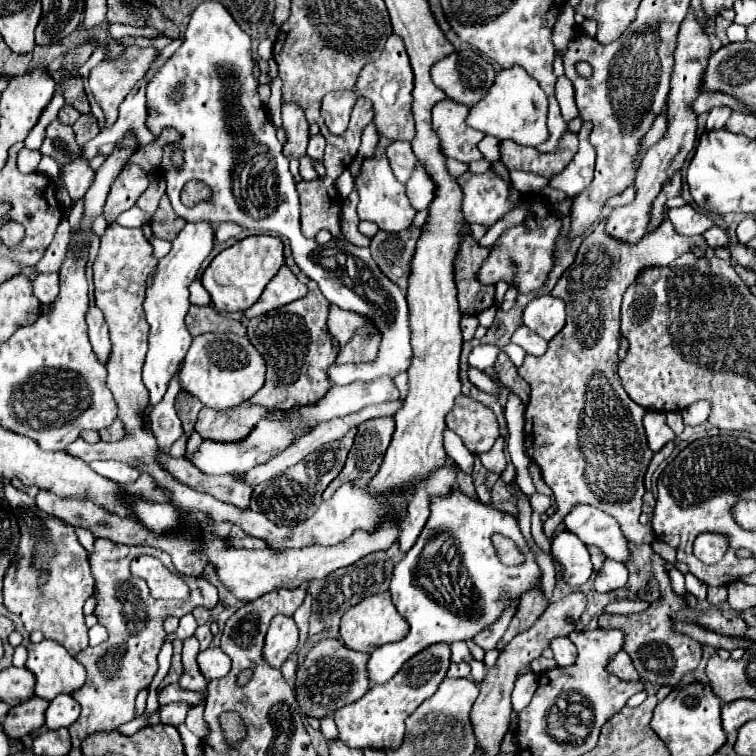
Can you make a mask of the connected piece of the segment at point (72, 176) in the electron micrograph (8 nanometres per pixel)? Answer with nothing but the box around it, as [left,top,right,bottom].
[63,160,95,202]

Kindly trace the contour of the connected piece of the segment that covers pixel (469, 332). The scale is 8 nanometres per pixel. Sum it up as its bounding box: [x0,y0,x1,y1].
[460,315,479,341]

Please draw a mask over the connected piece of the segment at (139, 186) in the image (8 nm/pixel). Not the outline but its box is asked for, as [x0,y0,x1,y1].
[103,166,147,226]

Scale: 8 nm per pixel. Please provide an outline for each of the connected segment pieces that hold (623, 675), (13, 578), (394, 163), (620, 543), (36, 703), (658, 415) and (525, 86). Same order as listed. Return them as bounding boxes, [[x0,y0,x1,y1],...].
[[609,650,639,680],[3,482,93,656],[387,142,417,184],[565,504,629,562],[3,696,49,738],[643,412,675,452],[467,66,549,146]]

